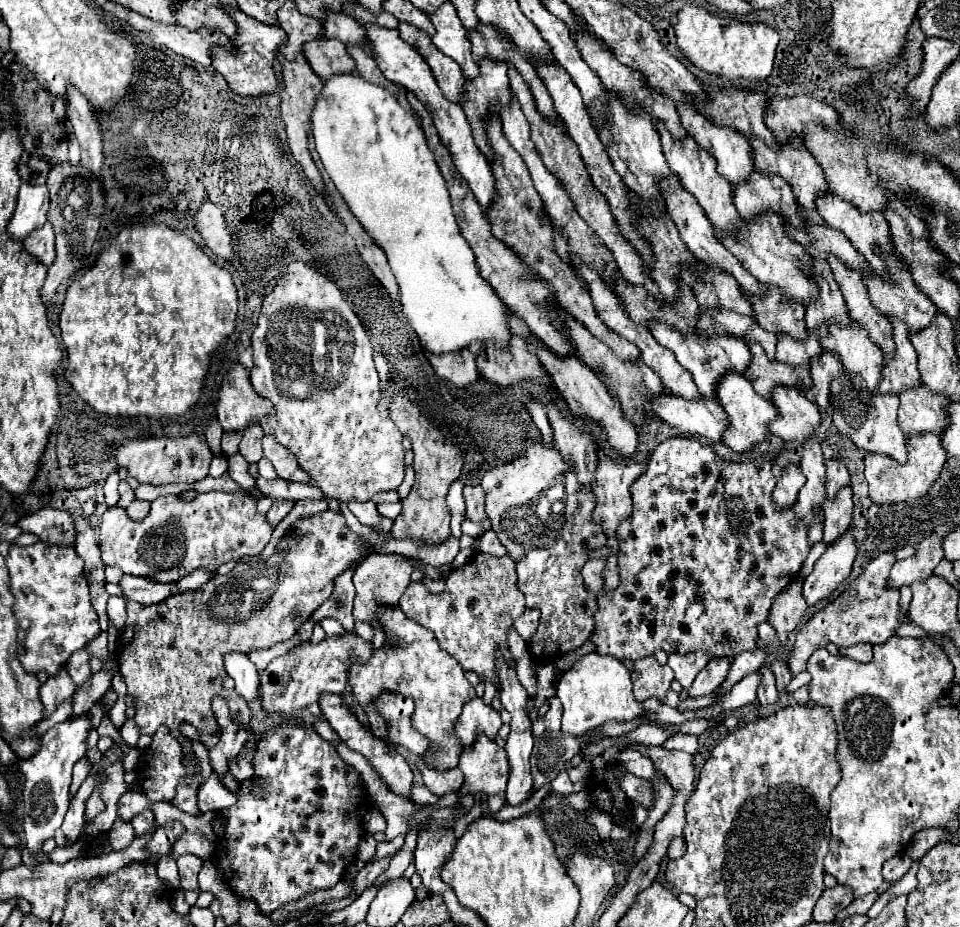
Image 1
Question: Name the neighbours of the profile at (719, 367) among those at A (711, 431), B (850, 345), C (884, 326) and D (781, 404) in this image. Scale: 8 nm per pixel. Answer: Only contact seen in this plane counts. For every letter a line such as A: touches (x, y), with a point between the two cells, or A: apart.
A: touches (708, 398)
B: apart
C: apart
D: apart

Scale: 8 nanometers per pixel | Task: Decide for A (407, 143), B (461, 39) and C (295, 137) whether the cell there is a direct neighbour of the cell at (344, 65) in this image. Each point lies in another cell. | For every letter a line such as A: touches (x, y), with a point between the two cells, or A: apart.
A: touches (338, 74)
B: apart
C: touches (311, 68)

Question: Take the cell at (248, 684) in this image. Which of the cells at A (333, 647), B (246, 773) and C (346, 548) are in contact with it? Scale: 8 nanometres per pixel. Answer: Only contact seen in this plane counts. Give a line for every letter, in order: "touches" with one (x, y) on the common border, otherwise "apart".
A: touches (259, 681)
B: apart
C: touches (230, 676)

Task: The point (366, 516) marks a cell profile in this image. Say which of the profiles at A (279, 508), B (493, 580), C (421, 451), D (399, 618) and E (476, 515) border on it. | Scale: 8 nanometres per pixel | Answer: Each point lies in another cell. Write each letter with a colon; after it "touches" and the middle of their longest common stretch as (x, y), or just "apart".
A: apart
B: apart
C: touches (392, 527)
D: apart
E: apart

